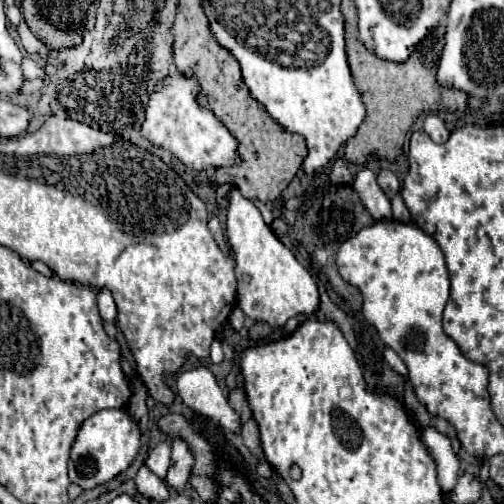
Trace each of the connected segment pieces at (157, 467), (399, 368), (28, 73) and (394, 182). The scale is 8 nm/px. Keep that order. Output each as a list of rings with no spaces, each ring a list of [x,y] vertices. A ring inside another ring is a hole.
[[[163,441],[159,443],[155,449],[149,451],[149,457],[145,461],[145,465],[159,477],[159,479],[165,479],[167,475],[167,469],[169,469],[169,457],[171,457],[171,451],[169,451],[169,443]]]
[[[383,347],[383,355],[385,355],[385,359],[389,361],[389,365],[391,365],[399,375],[407,377],[407,367],[405,367],[405,363],[399,359],[399,355],[397,355],[391,347]]]
[[[27,55],[23,57],[23,75],[25,75],[25,79],[35,79],[35,77],[45,79],[45,77],[47,77],[45,69],[39,67],[39,65],[37,65],[33,59],[29,59]]]
[[[381,171],[379,177],[377,177],[377,181],[379,181],[379,187],[385,191],[385,195],[387,195],[389,199],[393,199],[393,197],[399,193],[399,179],[395,177],[395,173],[391,173],[391,171]]]

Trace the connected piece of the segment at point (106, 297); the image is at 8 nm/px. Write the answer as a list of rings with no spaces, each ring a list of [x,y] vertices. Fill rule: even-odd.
[[[99,289],[97,303],[99,303],[101,319],[107,321],[107,323],[115,323],[115,321],[117,321],[117,307],[115,307],[115,301],[113,301],[111,293],[105,291],[105,289]]]

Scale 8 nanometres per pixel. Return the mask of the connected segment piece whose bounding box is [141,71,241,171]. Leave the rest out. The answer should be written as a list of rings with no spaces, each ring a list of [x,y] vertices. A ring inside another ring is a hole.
[[[171,73],[157,81],[155,91],[145,105],[145,117],[141,123],[141,135],[157,147],[171,151],[187,169],[199,171],[209,167],[231,167],[241,163],[239,143],[233,133],[207,109],[199,107],[199,79],[183,73]]]

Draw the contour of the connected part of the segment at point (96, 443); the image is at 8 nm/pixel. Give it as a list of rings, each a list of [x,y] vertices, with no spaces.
[[[103,409],[95,415],[87,417],[77,437],[71,445],[69,453],[69,479],[71,483],[79,485],[81,489],[93,489],[101,483],[111,481],[121,471],[125,471],[141,447],[141,433],[137,423],[123,411],[123,409]]]

